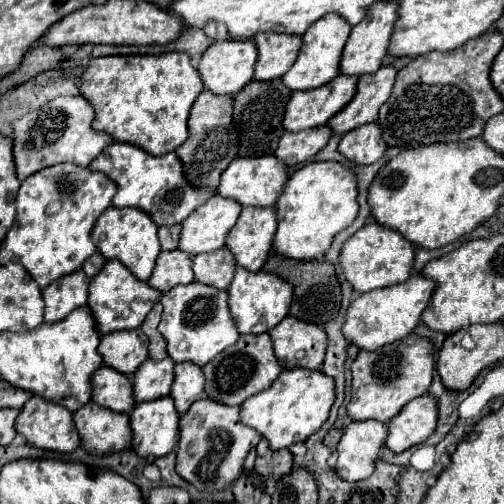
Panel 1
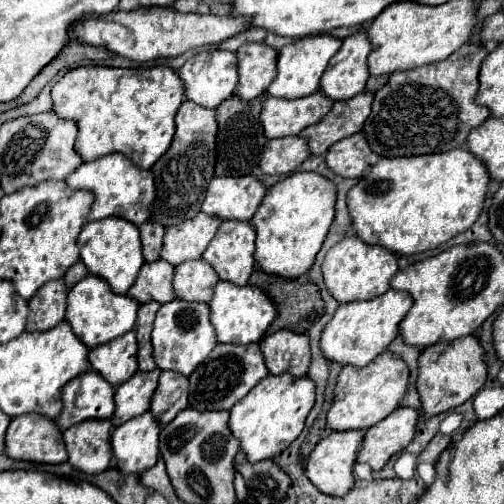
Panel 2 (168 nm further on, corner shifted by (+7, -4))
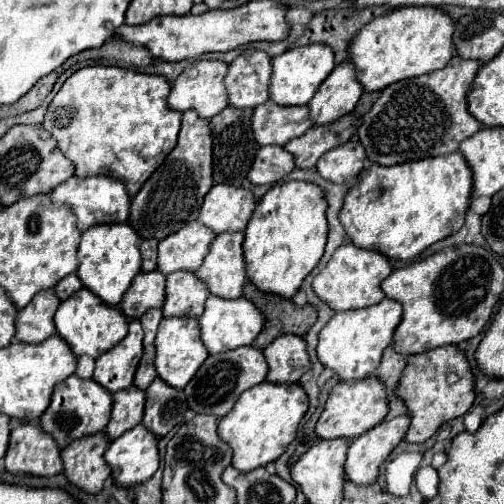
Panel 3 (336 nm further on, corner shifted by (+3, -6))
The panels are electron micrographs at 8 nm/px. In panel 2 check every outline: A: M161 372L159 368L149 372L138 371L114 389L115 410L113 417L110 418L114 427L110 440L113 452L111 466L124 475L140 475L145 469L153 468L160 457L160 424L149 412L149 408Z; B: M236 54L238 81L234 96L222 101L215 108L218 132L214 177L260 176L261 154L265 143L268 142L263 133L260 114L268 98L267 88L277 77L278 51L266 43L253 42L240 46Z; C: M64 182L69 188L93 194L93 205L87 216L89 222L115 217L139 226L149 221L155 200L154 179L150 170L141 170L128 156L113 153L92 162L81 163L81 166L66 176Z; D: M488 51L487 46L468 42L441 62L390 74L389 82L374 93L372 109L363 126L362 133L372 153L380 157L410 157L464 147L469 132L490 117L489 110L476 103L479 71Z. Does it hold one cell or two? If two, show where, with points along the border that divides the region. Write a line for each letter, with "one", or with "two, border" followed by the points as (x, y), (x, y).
A: two, border (148, 411), (144, 411), (114, 427)
B: two, border (266, 93), (247, 100), (241, 99), (236, 95), (234, 96)
C: one
D: one

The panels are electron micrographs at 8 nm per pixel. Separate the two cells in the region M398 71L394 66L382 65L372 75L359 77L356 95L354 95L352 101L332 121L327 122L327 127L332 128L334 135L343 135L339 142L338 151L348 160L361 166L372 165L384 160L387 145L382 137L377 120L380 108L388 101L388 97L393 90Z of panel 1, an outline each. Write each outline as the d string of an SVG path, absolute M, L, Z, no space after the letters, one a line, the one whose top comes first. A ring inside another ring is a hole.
M382 65L372 75L359 77L352 101L332 121L327 122L333 134L344 135L358 126L377 123L379 110L388 101L398 71L394 66Z
M369 123L350 130L341 138L338 151L348 160L363 165L372 165L384 160L386 143L378 123Z

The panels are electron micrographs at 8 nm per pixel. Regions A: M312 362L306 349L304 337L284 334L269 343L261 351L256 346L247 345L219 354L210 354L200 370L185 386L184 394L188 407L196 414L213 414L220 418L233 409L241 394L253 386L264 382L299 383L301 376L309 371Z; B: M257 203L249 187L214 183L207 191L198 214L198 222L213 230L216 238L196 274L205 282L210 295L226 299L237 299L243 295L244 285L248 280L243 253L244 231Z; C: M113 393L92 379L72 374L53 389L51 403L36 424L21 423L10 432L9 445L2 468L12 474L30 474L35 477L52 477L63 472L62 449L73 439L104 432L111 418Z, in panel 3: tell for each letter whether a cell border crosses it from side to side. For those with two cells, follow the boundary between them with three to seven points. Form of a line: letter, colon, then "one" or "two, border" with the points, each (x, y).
A: two, border (262, 351), (268, 366), (268, 372), (265, 376), (266, 380)
B: two, border (243, 231), (225, 231), (216, 235)
C: two, border (39, 422), (40, 427), (53, 438), (61, 449)

